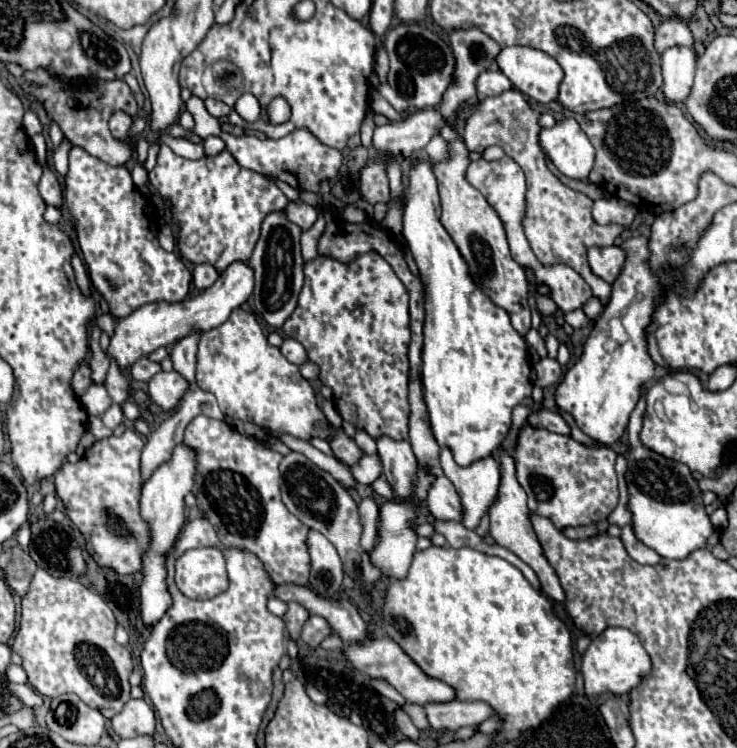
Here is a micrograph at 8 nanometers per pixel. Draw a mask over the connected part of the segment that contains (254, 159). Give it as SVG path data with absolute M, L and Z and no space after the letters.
M301 128L279 140L259 140L255 136L231 136L221 132L221 140L225 142L225 150L239 162L239 166L253 170L261 176L271 176L275 180L287 182L295 190L319 192L321 180L331 180L341 166L341 152L319 142L309 130Z

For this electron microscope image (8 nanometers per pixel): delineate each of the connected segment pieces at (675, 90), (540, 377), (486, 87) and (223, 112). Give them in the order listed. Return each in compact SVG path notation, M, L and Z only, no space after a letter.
M673 46L661 54L663 68L663 94L669 102L683 102L693 86L697 56L693 48Z
M541 358L531 372L531 380L533 384L539 384L541 388L553 386L557 384L561 378L561 366L557 364L557 360L553 358Z
M497 68L487 70L487 72L483 72L483 74L477 78L477 92L479 92L479 98L481 98L481 100L487 98L487 96L499 96L499 94L503 94L505 90L511 90L511 82L509 82L509 78L507 78L501 70L497 70Z
M207 98L207 100L205 100L205 108L207 108L207 112L209 112L213 118L229 116L229 112L231 112L231 108L229 108L227 104L223 104L223 102L219 102L219 100L213 100L213 98Z

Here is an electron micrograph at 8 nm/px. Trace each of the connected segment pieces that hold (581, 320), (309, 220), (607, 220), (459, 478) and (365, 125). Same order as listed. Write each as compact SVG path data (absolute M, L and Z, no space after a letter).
M577 310L577 312L567 312L565 314L565 322L571 324L573 328L583 328L583 326L589 324L589 318L585 316L583 310Z
M289 202L289 206L285 208L289 220L293 220L297 226L301 226L303 230L309 230L315 220L317 220L317 208L313 206L307 206L307 204L295 204L295 202Z
M611 198L611 200L597 200L593 204L593 220L597 224L619 224L627 226L635 218L633 204L625 204L623 200Z
M441 448L441 470L453 482L457 494L461 496L461 502L463 502L463 508L465 508L463 526L469 528L469 530L475 530L479 526L479 520L483 518L483 514L489 510L491 502L497 496L497 488L499 488L499 480L501 480L497 460L493 456L487 456L487 458L481 458L477 462L473 462L471 466L463 468L453 460L453 454L451 454L449 448Z
M366 117L361 125L360 128L361 144L366 148L370 147L370 144L372 144L372 137L375 127L376 127L375 123L369 117Z

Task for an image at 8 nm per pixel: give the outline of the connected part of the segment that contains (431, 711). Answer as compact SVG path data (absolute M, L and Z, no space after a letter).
M453 700L453 704L425 704L423 710L435 730L449 728L451 732L459 730L461 726L477 726L495 714L495 710L481 700L477 702Z

